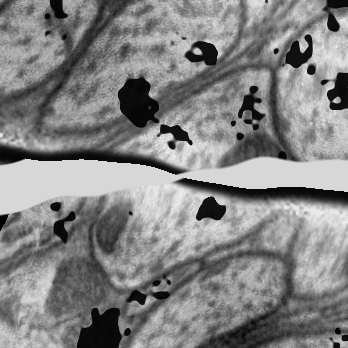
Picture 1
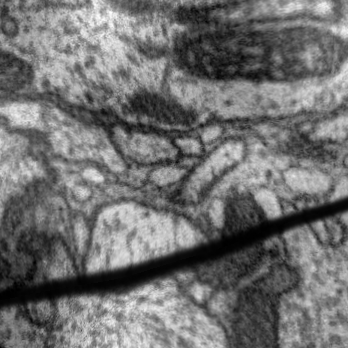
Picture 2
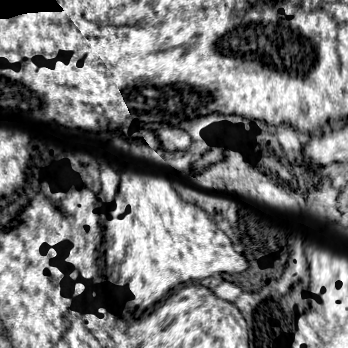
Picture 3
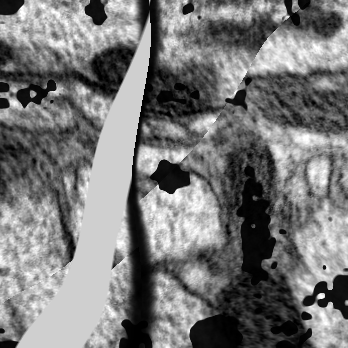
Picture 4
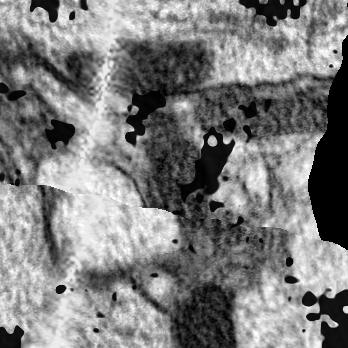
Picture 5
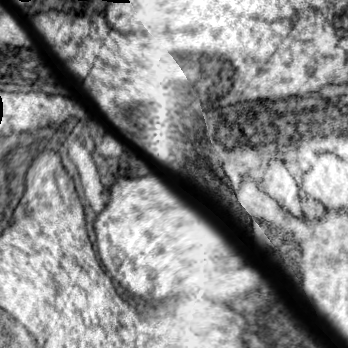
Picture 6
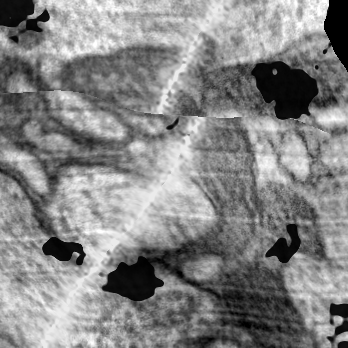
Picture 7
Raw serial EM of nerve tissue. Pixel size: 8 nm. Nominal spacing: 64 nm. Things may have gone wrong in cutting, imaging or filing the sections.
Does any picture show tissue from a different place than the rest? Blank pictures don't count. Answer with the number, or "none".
1

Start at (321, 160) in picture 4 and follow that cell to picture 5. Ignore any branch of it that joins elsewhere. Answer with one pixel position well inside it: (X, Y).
(253, 173)

